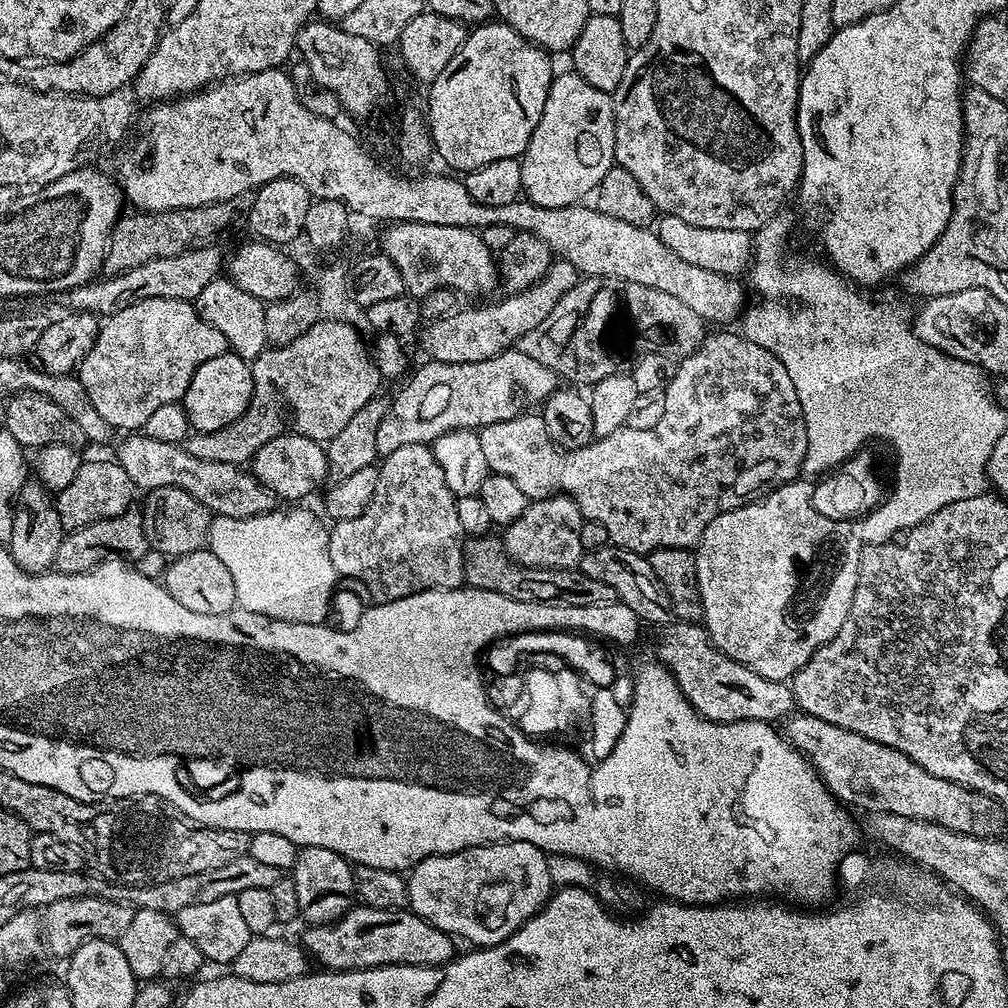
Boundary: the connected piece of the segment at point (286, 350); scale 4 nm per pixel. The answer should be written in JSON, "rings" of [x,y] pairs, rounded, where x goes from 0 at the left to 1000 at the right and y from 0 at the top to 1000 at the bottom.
{"rings":[[[318,315],[292,339],[263,344],[249,363],[252,387],[248,403],[220,427],[190,429],[181,442],[192,454],[242,462],[264,438],[272,438],[277,433],[303,433],[324,438],[341,426],[363,399],[374,396],[373,388],[379,382],[366,342],[363,337],[361,341],[352,323],[341,317]]]}

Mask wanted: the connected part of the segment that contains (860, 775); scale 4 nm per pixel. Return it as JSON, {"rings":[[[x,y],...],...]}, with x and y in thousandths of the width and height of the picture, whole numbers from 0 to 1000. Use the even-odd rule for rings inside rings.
{"rings":[[[797,708],[781,711],[776,720],[778,733],[806,757],[817,779],[839,800],[858,802],[861,808],[882,806],[917,813],[957,827],[980,827],[988,817],[990,798],[984,791],[975,790],[965,782],[955,782],[938,772],[927,772],[923,764],[899,752],[899,748],[875,740],[875,736],[855,732],[855,728]]]}

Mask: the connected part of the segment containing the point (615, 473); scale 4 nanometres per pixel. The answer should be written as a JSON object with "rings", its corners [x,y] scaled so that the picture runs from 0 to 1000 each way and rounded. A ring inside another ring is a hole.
{"rings":[[[722,327],[707,328],[710,329],[707,333],[706,330],[699,332],[693,345],[684,353],[678,354],[671,361],[671,370],[667,372],[662,385],[659,386],[661,408],[657,410],[657,416],[650,423],[645,423],[645,427],[629,427],[620,423],[609,427],[604,433],[588,436],[586,440],[578,440],[575,444],[564,446],[555,444],[546,435],[546,431],[542,431],[539,412],[532,410],[531,413],[530,410],[522,410],[523,408],[521,408],[505,417],[490,419],[475,426],[478,450],[484,459],[485,469],[498,474],[506,474],[506,478],[510,478],[510,482],[514,482],[514,486],[518,486],[518,490],[522,490],[525,497],[541,496],[544,492],[553,490],[567,493],[580,516],[597,518],[597,522],[601,522],[603,535],[610,543],[636,550],[642,550],[654,544],[689,545],[700,526],[700,522],[709,512],[747,499],[748,494],[755,491],[754,483],[757,480],[760,482],[759,485],[765,486],[775,484],[777,480],[786,479],[795,471],[800,454],[800,446],[798,445],[800,415],[796,411],[796,399],[792,399],[792,387],[788,387],[788,379],[785,377],[784,371],[780,371],[780,363],[776,363],[776,359],[772,359],[772,355],[768,355],[768,351],[764,351],[764,347],[744,339],[737,331],[730,330],[729,333],[726,329],[718,328]]]}

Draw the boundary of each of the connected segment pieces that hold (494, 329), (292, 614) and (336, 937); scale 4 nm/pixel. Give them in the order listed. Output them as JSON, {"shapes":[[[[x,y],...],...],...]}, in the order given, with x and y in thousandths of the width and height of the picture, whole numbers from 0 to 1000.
{"shapes":[[[[553,257],[544,266],[540,277],[517,290],[501,293],[501,298],[480,302],[477,306],[459,305],[456,311],[446,314],[435,314],[424,318],[416,326],[417,341],[426,358],[434,357],[443,361],[458,359],[482,359],[494,351],[511,346],[514,335],[525,327],[531,327],[541,315],[546,315],[546,308],[571,283],[573,271],[563,258]]],[[[286,502],[283,508],[271,506],[248,514],[211,511],[204,543],[207,548],[216,550],[224,565],[228,565],[234,598],[241,606],[289,619],[321,619],[324,611],[326,614],[329,593],[335,583],[331,558],[327,558],[326,525],[320,515],[317,517],[308,505],[302,503],[306,502]]],[[[350,899],[328,917],[312,917],[301,922],[300,939],[318,961],[330,964],[354,964],[356,960],[382,960],[388,956],[406,956],[436,960],[453,947],[453,934],[443,925],[425,917],[405,901],[375,903]]]]}

